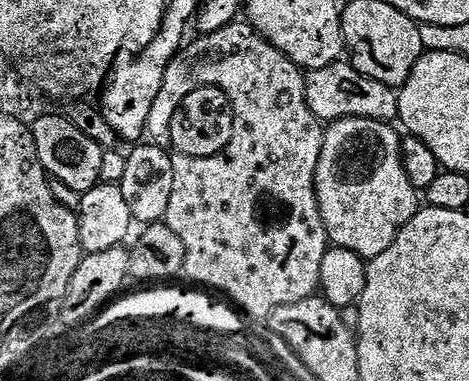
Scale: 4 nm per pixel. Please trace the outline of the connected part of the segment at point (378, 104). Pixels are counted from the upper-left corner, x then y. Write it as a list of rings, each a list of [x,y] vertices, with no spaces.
[[[350,62],[330,63],[325,69],[306,72],[303,84],[309,109],[324,124],[330,125],[338,119],[372,119],[394,124],[399,117],[399,93],[381,81],[373,81],[361,74]]]

